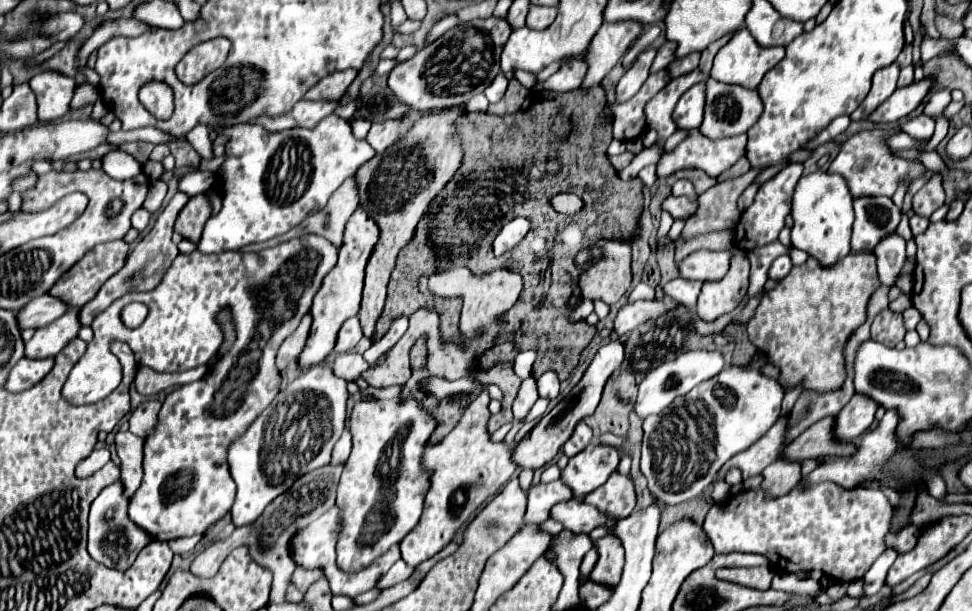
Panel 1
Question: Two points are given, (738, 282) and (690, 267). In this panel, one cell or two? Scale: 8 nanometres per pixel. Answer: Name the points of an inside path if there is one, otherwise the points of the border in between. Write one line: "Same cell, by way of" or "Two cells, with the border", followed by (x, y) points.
Two cells, with the border (703, 284), (709, 282), (720, 282), (728, 274), (728, 271), (730, 270), (731, 260), (734, 256), (734, 248)

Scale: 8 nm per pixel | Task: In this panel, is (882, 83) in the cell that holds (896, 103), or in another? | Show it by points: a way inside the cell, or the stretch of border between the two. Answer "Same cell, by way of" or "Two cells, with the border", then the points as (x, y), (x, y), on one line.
Two cells, with the border (867, 119), (872, 114), (872, 111), (875, 111), (886, 101), (897, 88)

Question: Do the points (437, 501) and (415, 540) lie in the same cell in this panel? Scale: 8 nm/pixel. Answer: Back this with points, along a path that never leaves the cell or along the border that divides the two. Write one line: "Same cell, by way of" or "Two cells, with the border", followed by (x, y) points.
Same cell, by way of (417, 539)

